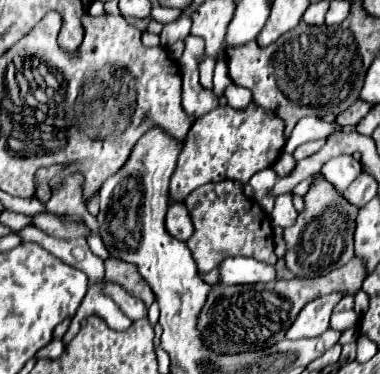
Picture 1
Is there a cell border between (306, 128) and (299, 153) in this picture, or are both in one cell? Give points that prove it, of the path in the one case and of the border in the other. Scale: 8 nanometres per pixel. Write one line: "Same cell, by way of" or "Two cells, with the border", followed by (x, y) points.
Two cells, with the border (293, 154), (294, 150), (298, 146), (300, 146), (300, 144), (312, 140), (325, 139)

